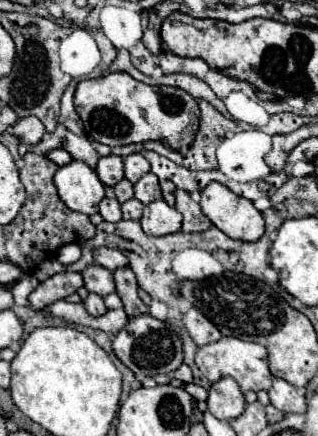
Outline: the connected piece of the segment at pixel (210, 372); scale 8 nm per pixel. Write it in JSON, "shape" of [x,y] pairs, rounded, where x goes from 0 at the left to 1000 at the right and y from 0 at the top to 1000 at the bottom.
{"shape":[[[701,771],[695,780],[682,780],[670,789],[632,794],[619,817],[613,817],[613,835],[664,876],[682,876],[708,862],[739,867],[764,899],[777,899],[777,894],[796,894],[796,899],[846,894],[852,876],[858,876],[858,862],[840,844],[840,803],[821,789],[764,784],[764,780],[726,775],[726,771]]]}

